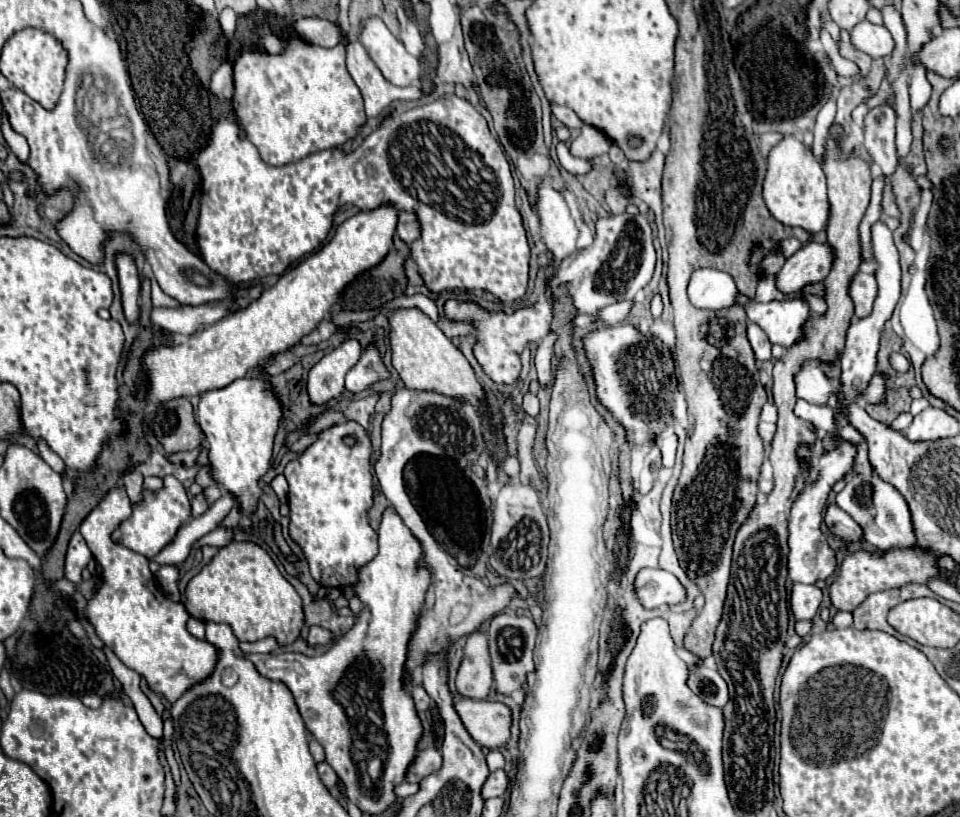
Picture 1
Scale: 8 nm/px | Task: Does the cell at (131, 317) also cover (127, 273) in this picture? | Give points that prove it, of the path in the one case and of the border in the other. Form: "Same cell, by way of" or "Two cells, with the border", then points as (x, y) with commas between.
Same cell, by way of (126, 295)

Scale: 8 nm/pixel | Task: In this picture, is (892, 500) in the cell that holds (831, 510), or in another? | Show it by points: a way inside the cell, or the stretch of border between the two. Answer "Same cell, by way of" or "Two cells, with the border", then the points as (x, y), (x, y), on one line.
Two cells, with the border (836, 504), (862, 527), (865, 541)

